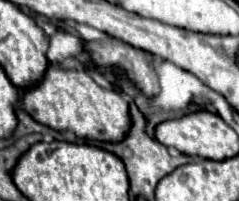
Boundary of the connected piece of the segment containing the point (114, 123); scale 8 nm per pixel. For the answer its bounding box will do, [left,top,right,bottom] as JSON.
[20,64,130,142]

